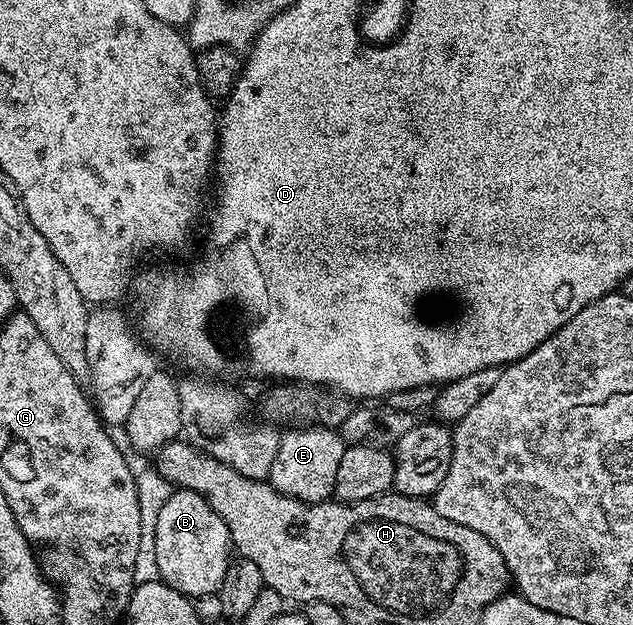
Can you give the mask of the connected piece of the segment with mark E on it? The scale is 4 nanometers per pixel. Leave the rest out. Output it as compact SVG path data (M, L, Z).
M292 427L283 430L268 481L275 491L290 495L302 503L325 503L333 496L336 465L340 465L340 457L344 457L347 446L341 434L332 427Z

